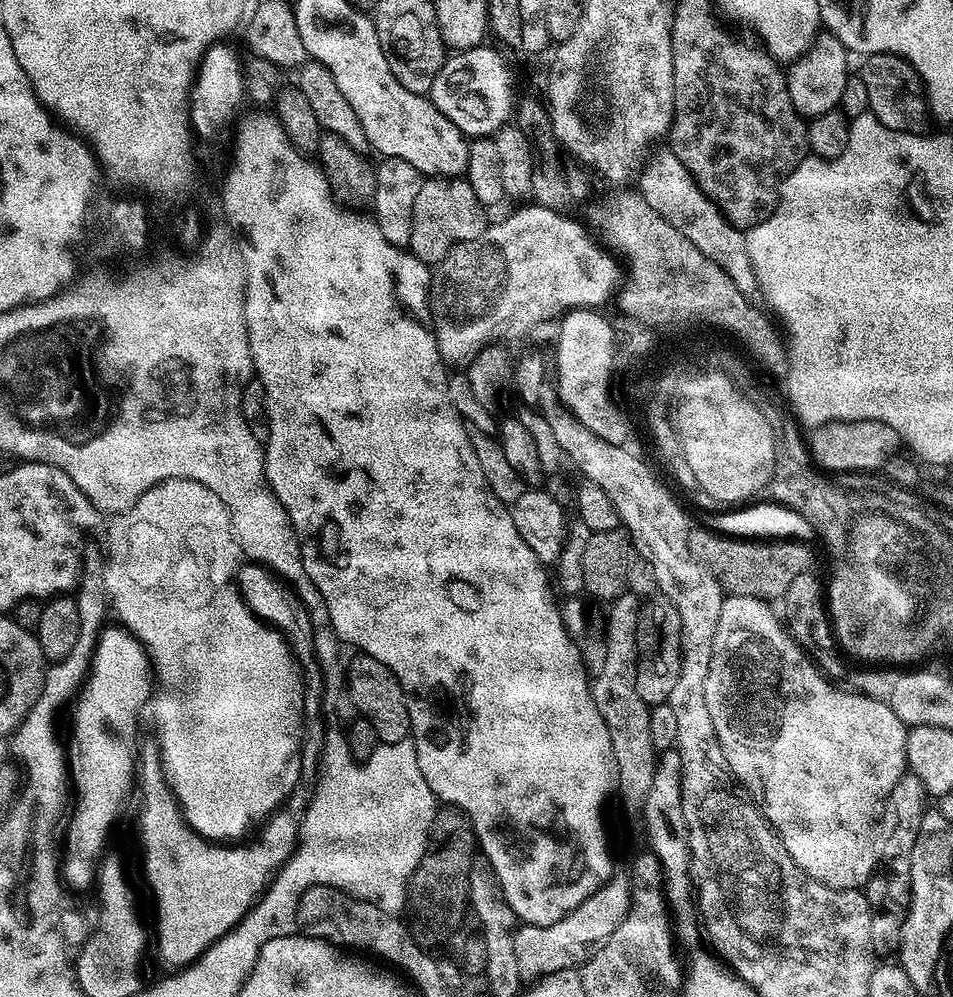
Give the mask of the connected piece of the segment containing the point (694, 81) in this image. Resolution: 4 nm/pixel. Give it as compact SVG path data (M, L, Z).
M688 4L685 6L684 9L681 10L681 12L678 12L675 15L675 18L672 22L672 57L674 58L674 114L672 115L672 129L668 131L666 137L667 143L672 143L669 144L670 150L672 151L672 153L674 153L674 155L676 155L676 157L678 158L678 162L682 162L682 166L686 166L686 170L690 170L690 174L693 176L694 179L696 179L696 184L699 186L699 188L702 189L702 191L705 192L706 195L708 195L708 197L713 200L713 202L718 206L718 210L725 216L727 220L729 220L730 223L732 223L732 225L741 230L747 230L749 228L752 228L755 224L762 223L763 220L772 216L772 212L776 208L776 202L780 199L780 183L782 183L782 181L785 180L785 178L788 177L788 175L791 174L791 172L793 172L794 169L798 167L798 165L801 164L803 160L809 155L808 125L806 123L805 117L800 116L794 110L794 102L790 102L790 90L788 89L788 78L785 69L781 67L781 65L777 63L777 61L773 59L773 57L769 56L765 51L760 50L760 52L758 52L754 48L747 48L747 46L744 44L735 44L735 42L732 41L731 38L728 37L722 29L716 26L715 20L711 18L707 10L704 9L703 6L700 4Z

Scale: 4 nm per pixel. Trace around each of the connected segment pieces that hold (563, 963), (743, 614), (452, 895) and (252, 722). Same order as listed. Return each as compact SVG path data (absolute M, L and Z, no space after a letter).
M613 871L608 882L603 884L590 898L586 898L574 911L566 914L550 926L521 923L514 934L515 957L521 977L539 978L575 968L594 955L597 948L618 930L632 905L632 882L627 871Z
M725 595L722 602L722 614L718 614L718 630L714 634L714 650L710 658L710 666L706 674L706 706L710 710L710 719L714 721L714 730L718 734L718 742L722 742L722 750L726 754L726 762L730 762L730 770L746 789L749 797L758 801L758 807L764 813L764 819L779 834L780 841L786 846L790 858L798 862L798 866L810 878L822 882L831 888L863 889L868 879L876 871L880 858L880 842L882 821L886 815L886 805L894 782L906 774L906 738L908 728L900 721L898 714L883 699L875 700L861 695L856 690L843 692L831 684L829 677L814 663L782 623L781 617L772 613L773 605L767 600L750 598L749 596Z
M444 806L437 811L432 829L428 831L430 847L420 859L416 873L408 881L408 899L406 901L406 923L412 933L412 941L425 950L436 950L439 944L444 944L460 928L464 915L470 912L470 870L471 864L478 857L476 835L472 823L459 808Z
M170 478L169 480L160 480L153 488L145 490L137 500L124 512L115 513L111 517L112 520L108 524L108 552L106 548L106 563L102 569L104 581L102 580L102 587L106 593L107 599L110 601L110 608L116 611L116 616L121 625L127 631L131 632L141 644L144 645L144 650L148 654L151 667L154 669L155 679L158 681L158 687L155 689L154 695L149 699L146 705L146 716L156 723L156 740L160 743L160 764L158 764L159 771L163 772L164 780L168 783L168 788L176 797L176 803L180 806L180 811L183 812L185 820L188 825L204 837L206 840L213 842L236 842L239 836L244 836L248 832L248 827L251 826L255 820L259 822L267 821L273 813L277 811L288 799L291 793L297 788L300 783L300 754L301 754L301 739L302 739L302 717L304 715L304 681L302 679L302 669L293 653L291 643L286 639L283 631L277 630L275 627L269 626L265 621L261 620L247 604L244 603L240 589L234 583L240 571L242 563L242 553L240 551L240 543L236 540L236 535L232 529L232 519L228 513L228 507L222 502L222 498L218 498L218 494L214 494L214 490L210 490L210 486L202 486L202 482L191 480L190 478Z

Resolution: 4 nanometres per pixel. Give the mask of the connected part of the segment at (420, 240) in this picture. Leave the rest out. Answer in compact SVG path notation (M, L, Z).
M437 176L423 181L413 212L413 232L407 247L423 264L435 266L455 244L470 242L488 228L490 217L484 213L484 204L468 178Z

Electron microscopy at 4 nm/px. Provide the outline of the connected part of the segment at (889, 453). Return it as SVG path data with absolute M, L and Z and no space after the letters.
M835 420L830 424L824 424L821 428L811 429L810 436L812 436L811 458L828 474L875 473L877 470L883 469L885 462L897 455L902 448L898 430L886 426L886 422L874 422L873 420L863 420L862 422Z

